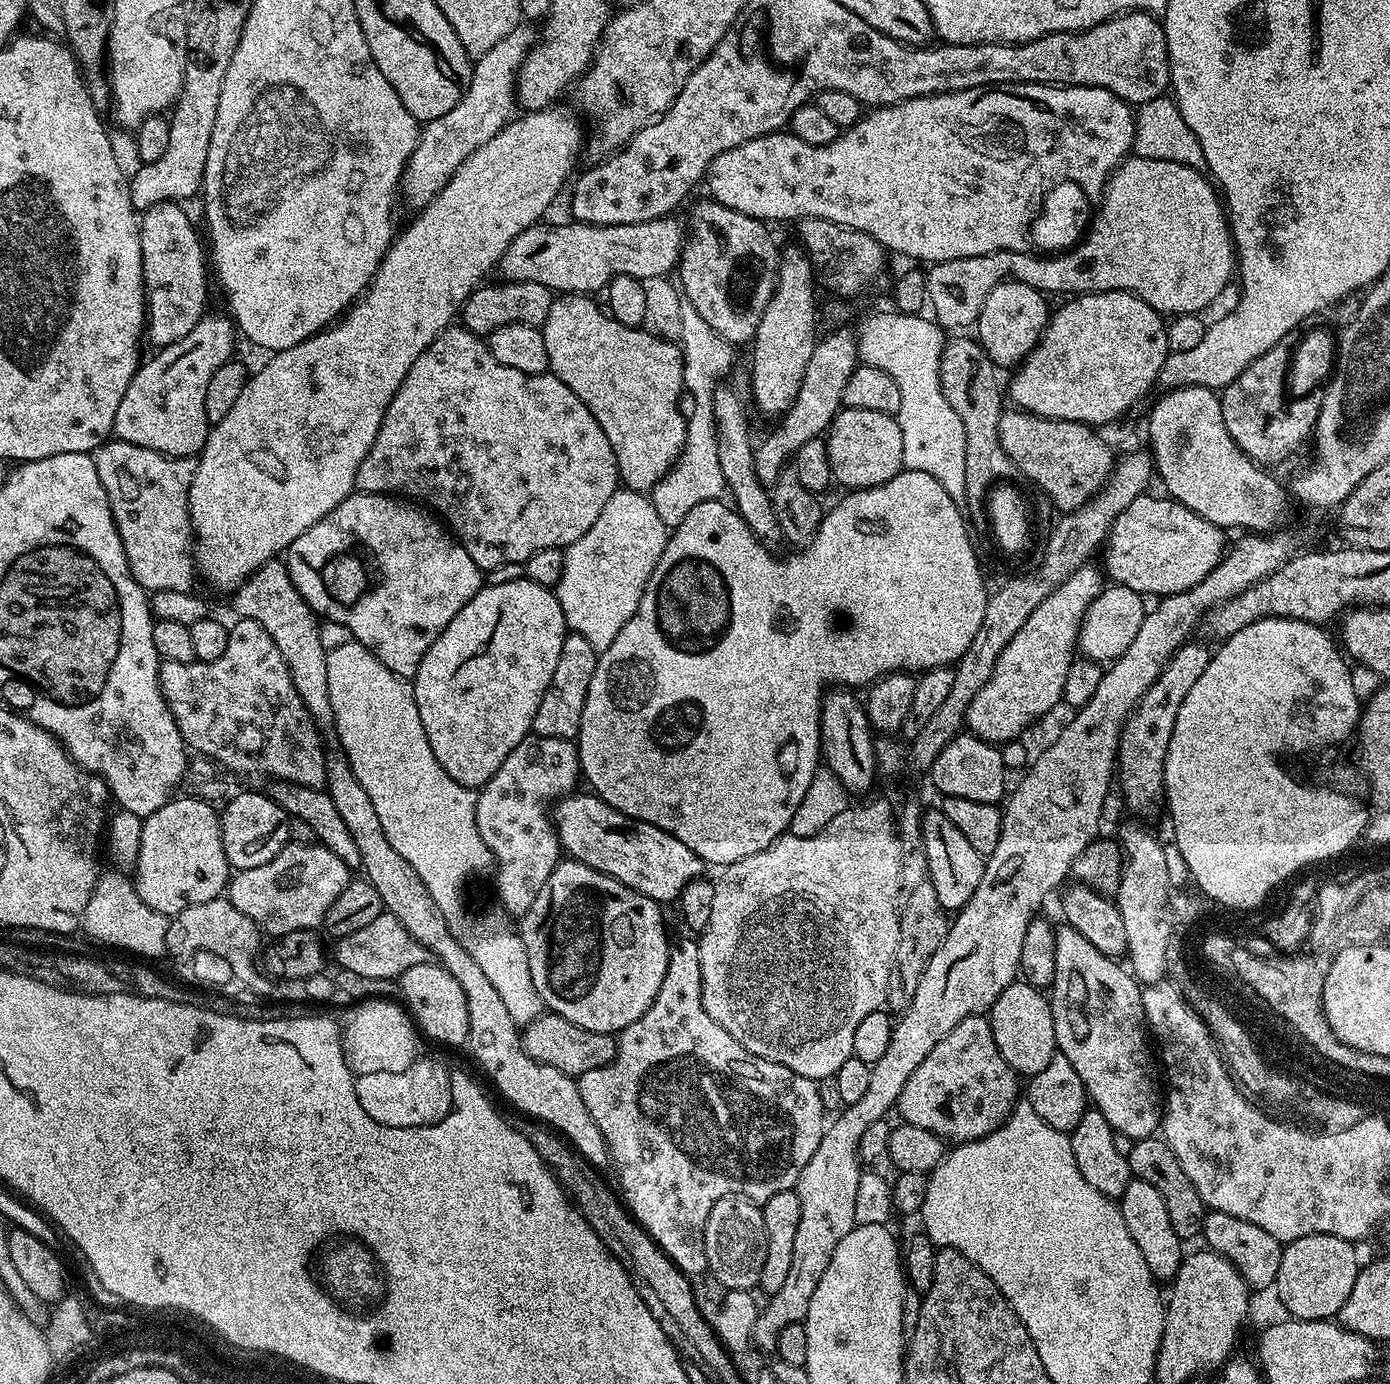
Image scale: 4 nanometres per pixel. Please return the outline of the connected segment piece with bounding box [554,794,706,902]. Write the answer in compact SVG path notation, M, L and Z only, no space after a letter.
M569 794L556 801L554 805L554 823L560 839L560 847L571 859L582 862L594 870L614 877L618 882L630 886L635 892L641 892L657 902L675 901L691 880L699 880L705 875L706 865L686 842L678 842L674 834L654 826L650 822L642 822L622 814L617 808L611 808L605 800L595 794L576 796Z

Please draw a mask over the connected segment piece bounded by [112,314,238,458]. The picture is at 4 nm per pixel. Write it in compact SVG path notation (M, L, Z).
M205 314L198 326L186 334L186 338L178 338L178 342L167 344L155 353L157 356L153 360L145 359L141 363L130 386L126 386L126 394L122 394L122 402L112 427L115 439L134 442L134 446L146 446L146 450L161 452L164 456L192 458L203 450L210 427L206 418L206 385L218 366L233 359L232 347L238 341L233 321L227 315L224 316Z

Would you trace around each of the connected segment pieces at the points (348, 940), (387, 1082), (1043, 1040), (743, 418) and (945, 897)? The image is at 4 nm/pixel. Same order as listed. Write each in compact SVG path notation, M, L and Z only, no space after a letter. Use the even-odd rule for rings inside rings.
M383 911L381 916L374 919L368 926L350 933L348 936L341 936L335 941L336 960L340 968L351 970L353 974L362 974L362 978L386 978L396 980L403 972L410 970L410 966L427 964L430 960L428 949L424 948L394 918L388 911Z
M418 1058L402 1072L375 1072L357 1075L355 1093L362 1110L374 1121L395 1129L434 1125L452 1110L451 1071L440 1061Z
M1013 982L998 994L987 1017L992 1027L992 1037L1006 1062L1021 1077L1036 1076L1058 1054L1054 1034L1054 1014L1051 999L1041 989L1025 982Z
M724 386L717 387L714 398L714 422L718 438L718 462L722 466L727 495L732 495L731 503L736 512L750 526L752 533L760 540L771 542L781 539L778 526L778 514L774 514L774 506L769 489L760 481L754 470L754 439L748 433L748 412L736 392Z
M942 810L925 811L920 822L919 843L924 844L922 854L930 866L930 876L934 882L934 891L938 894L938 902L945 910L959 910L967 903L982 879L985 857L970 842L966 842L954 822L946 818Z

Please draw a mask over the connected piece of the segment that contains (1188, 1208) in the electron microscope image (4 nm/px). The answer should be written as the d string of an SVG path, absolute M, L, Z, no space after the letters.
M1147 1136L1145 1140L1136 1141L1134 1150L1130 1150L1128 1155L1128 1165L1135 1179L1142 1182L1150 1182L1158 1194L1166 1202L1166 1214L1170 1214L1170 1226L1174 1226L1174 1234L1178 1234L1181 1242L1188 1242L1201 1235L1204 1230L1204 1218L1206 1215L1206 1206L1194 1190L1194 1182L1186 1178L1186 1170L1182 1170L1182 1162L1174 1158L1174 1150L1162 1138L1156 1136Z

